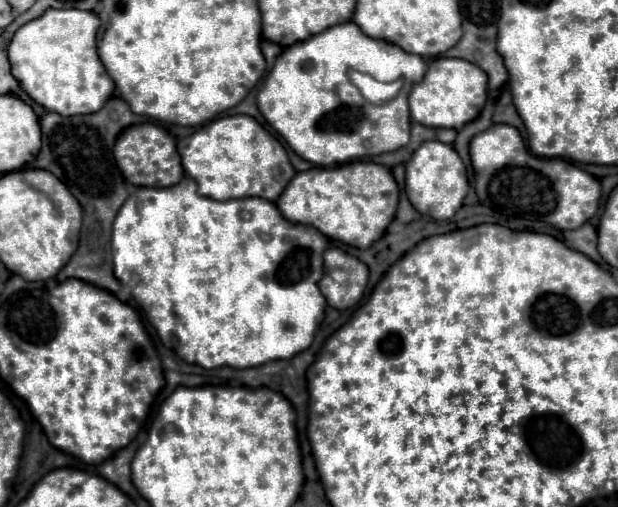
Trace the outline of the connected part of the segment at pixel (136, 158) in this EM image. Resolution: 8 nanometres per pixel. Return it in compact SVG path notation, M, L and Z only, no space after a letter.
M150 123L128 127L114 145L114 159L126 181L132 185L172 187L184 177L184 169L180 165L180 155L176 151L174 137Z

